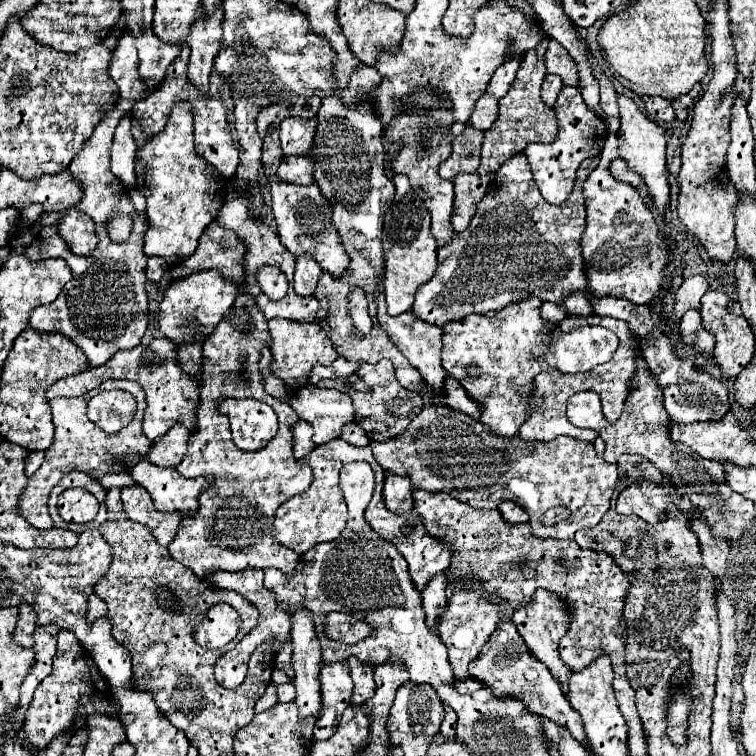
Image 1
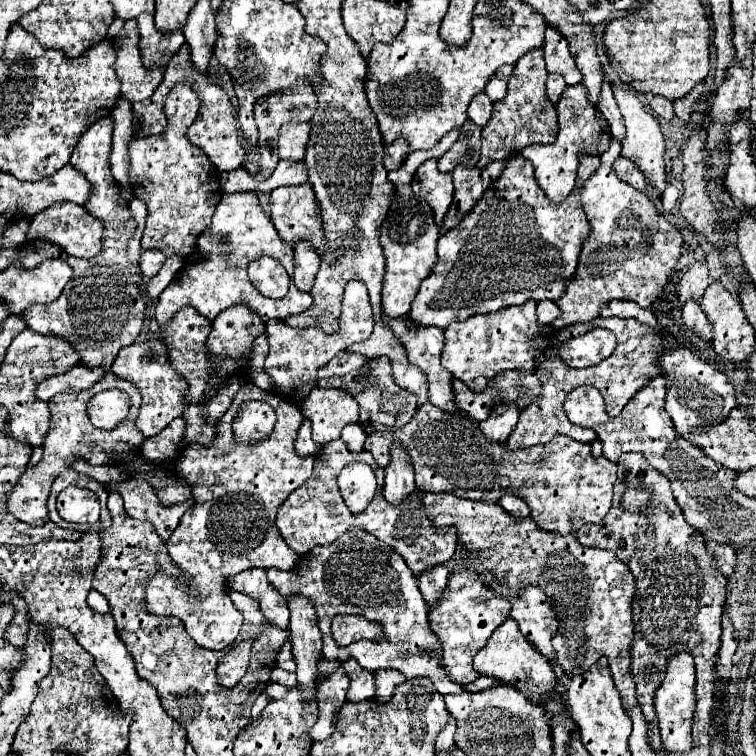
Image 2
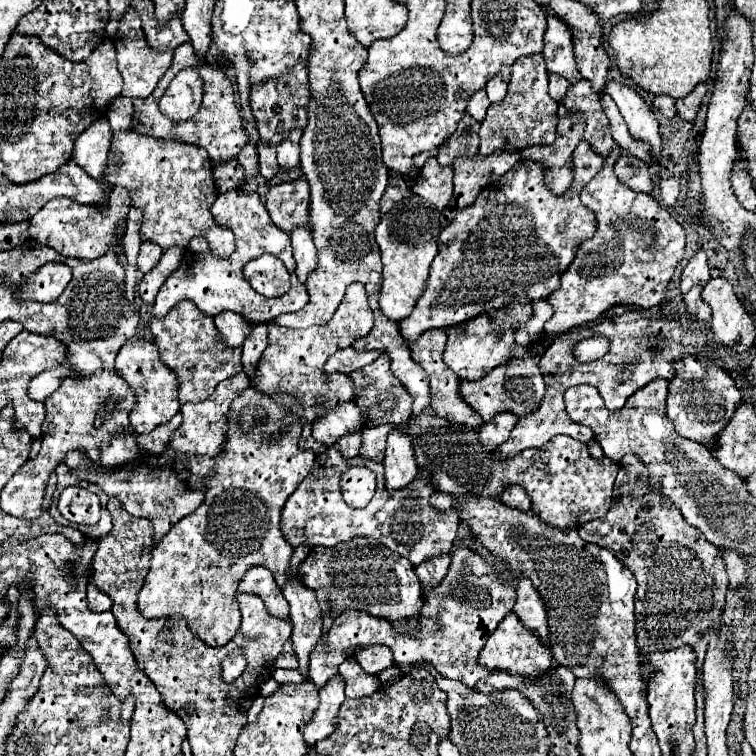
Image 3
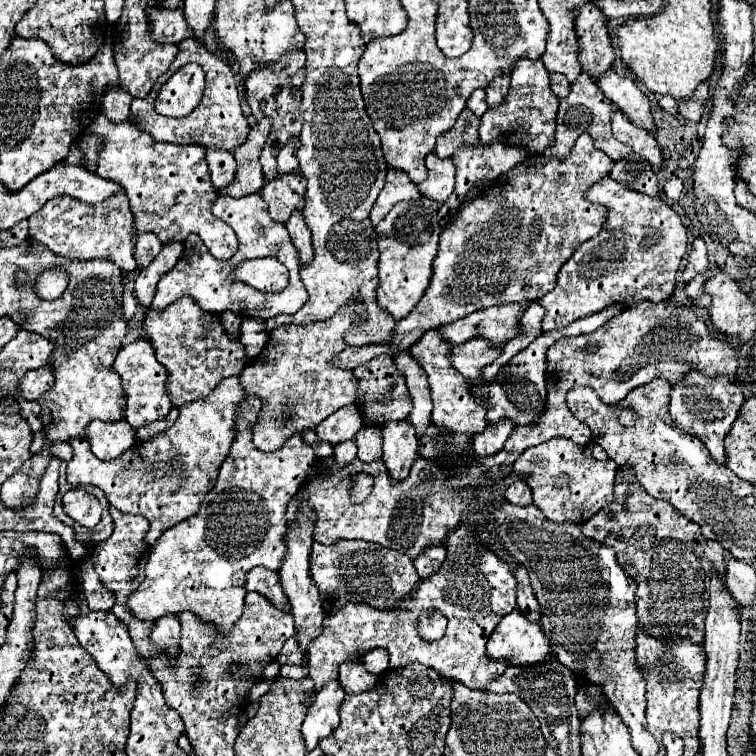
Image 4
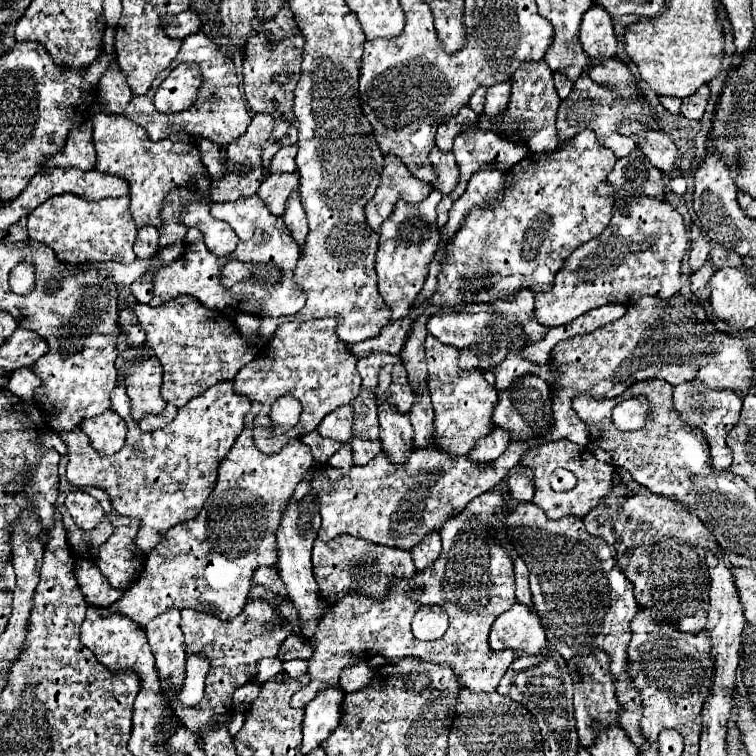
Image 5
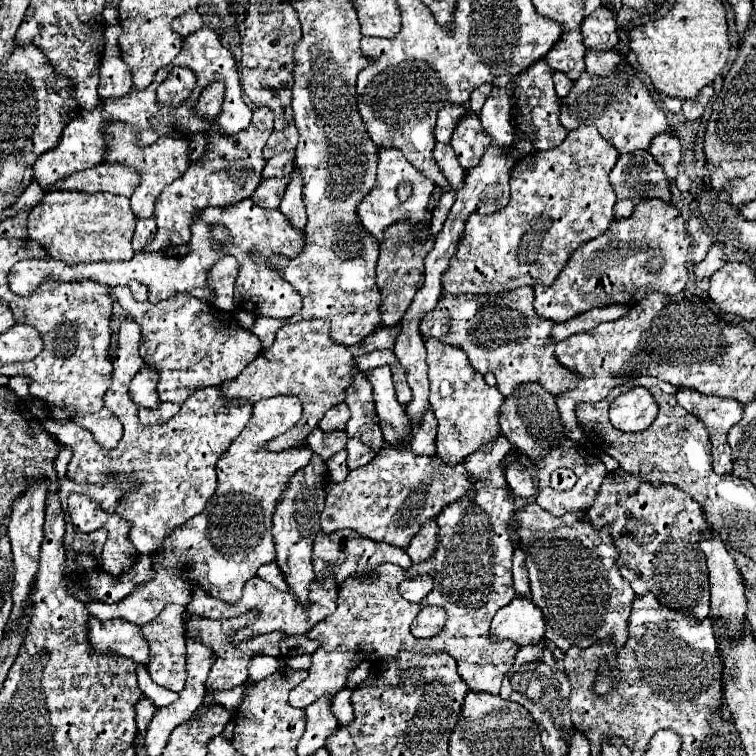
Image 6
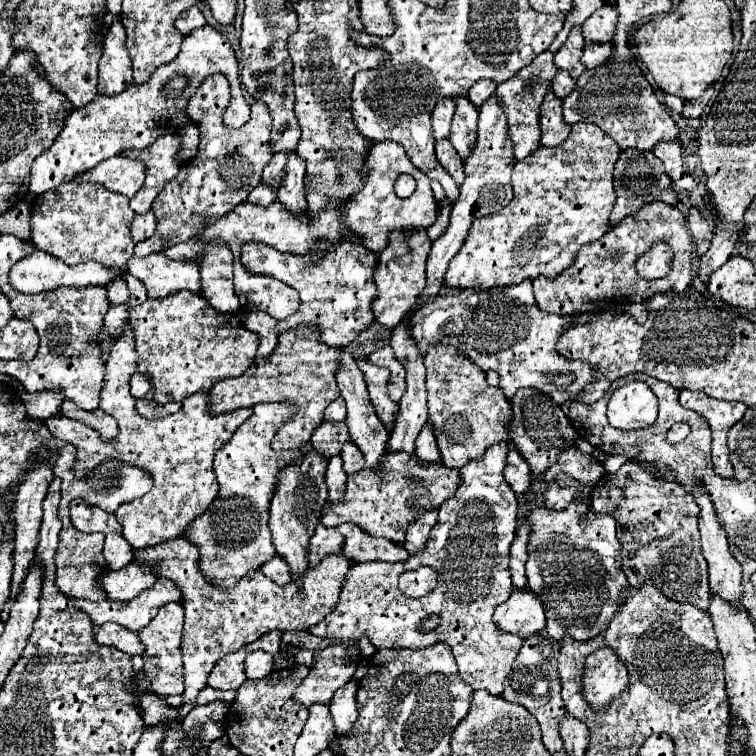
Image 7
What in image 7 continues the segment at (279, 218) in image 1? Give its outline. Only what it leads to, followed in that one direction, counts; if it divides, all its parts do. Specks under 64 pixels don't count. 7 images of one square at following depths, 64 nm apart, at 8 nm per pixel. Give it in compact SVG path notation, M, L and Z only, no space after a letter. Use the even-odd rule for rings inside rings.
M260 184L252 190L248 200L252 200L252 204L258 204L258 206L268 206L276 200L276 192L272 192L272 188L268 188L266 184Z

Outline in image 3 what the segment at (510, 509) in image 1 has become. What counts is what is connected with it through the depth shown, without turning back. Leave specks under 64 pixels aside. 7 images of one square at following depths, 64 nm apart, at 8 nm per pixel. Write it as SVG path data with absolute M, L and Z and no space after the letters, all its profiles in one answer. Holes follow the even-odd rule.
M518 484L506 488L506 490L502 492L500 500L502 500L504 504L508 504L510 508L518 508L518 510L530 510L530 506L532 506L530 496L528 496L528 494L524 492L524 488L518 486Z

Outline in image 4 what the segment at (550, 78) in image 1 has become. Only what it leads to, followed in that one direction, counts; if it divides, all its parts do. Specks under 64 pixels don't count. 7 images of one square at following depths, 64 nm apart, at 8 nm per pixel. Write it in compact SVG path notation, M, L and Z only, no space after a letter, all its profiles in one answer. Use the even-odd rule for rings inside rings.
M552 74L550 80L552 80L552 92L554 92L560 100L566 98L568 92L570 92L570 82L568 82L568 78L566 78L566 76L560 76L560 74Z

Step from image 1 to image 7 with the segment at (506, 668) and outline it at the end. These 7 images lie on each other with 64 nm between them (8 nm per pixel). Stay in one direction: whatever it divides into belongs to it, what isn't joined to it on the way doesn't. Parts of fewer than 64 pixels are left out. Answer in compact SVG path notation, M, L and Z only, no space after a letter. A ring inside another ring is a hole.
M528 588L514 590L504 604L496 606L494 624L504 632L520 634L522 638L540 632L546 624L540 598Z

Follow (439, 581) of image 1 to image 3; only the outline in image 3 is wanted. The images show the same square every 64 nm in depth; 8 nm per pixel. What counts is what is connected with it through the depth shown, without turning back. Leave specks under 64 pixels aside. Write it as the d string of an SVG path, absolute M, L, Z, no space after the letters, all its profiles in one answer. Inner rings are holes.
M440 554L418 564L416 574L422 582L422 588L432 588L432 584L440 584L440 580L444 578L444 570L448 570L448 564L450 564L450 554Z

